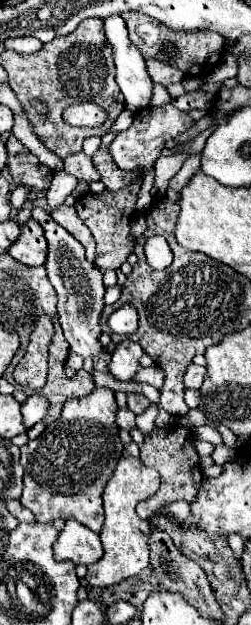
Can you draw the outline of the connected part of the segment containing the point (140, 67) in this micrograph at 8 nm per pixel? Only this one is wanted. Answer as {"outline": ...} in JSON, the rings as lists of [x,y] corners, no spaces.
{"outline":[[[121,16],[105,18],[103,32],[105,32],[107,44],[113,50],[113,62],[117,68],[117,84],[125,96],[127,108],[131,112],[149,108],[153,82],[147,74],[143,56],[129,40],[123,18]]]}

